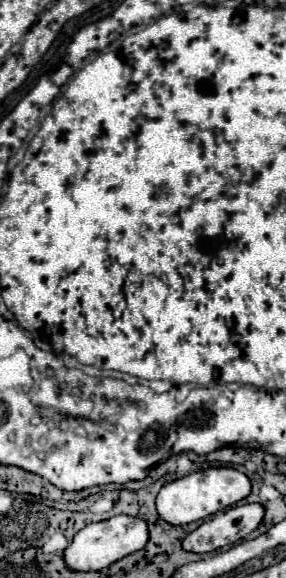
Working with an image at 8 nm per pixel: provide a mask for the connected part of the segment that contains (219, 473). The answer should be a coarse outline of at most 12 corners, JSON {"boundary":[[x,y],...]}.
{"boundary":[[227,466],[167,482],[157,512],[191,524],[251,492],[249,478]]}

